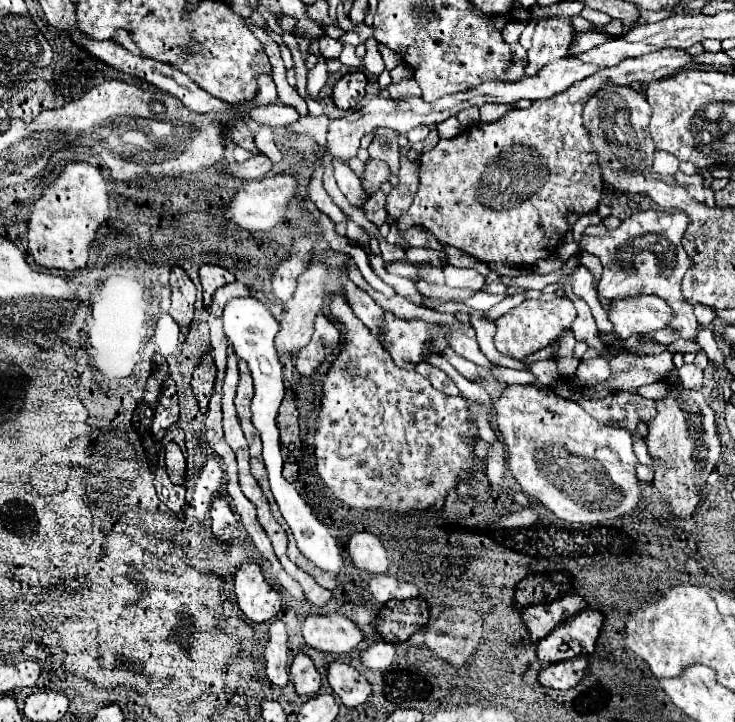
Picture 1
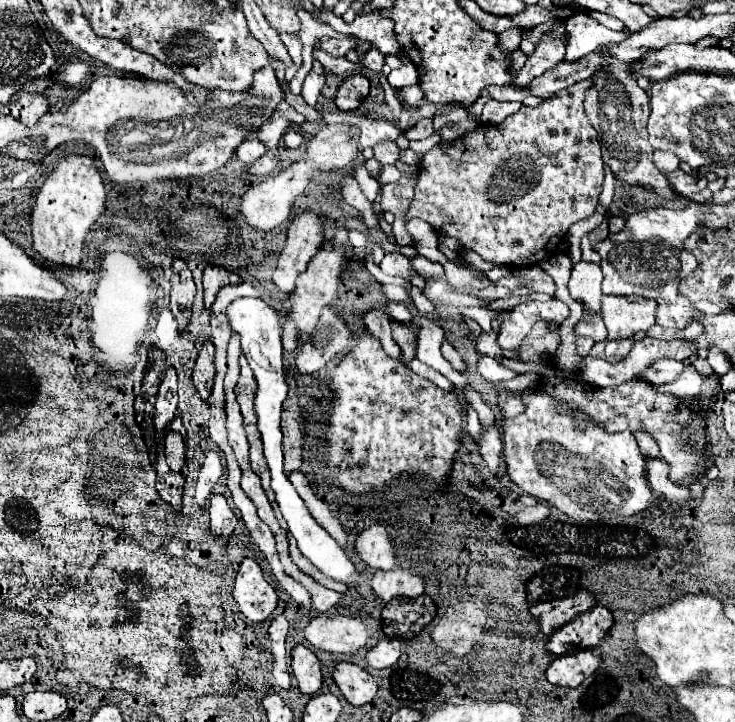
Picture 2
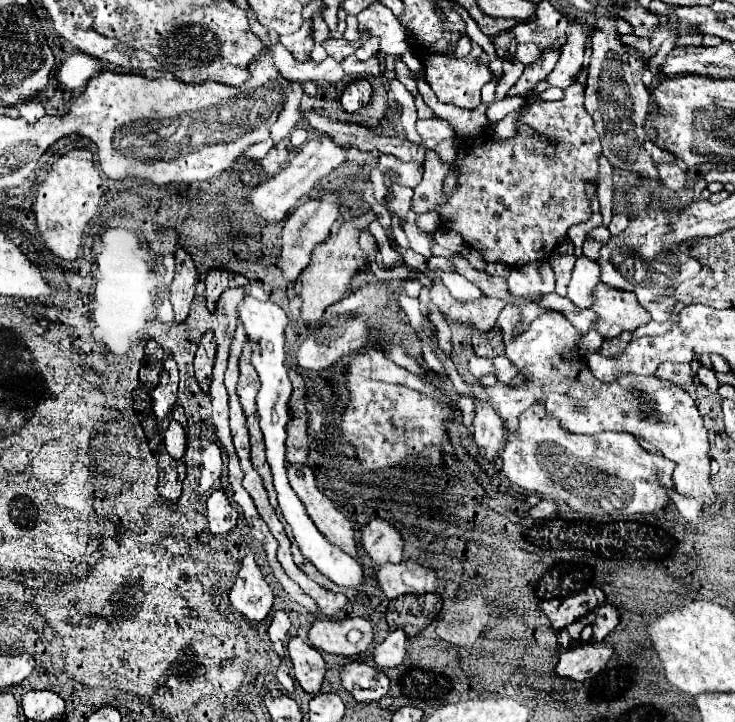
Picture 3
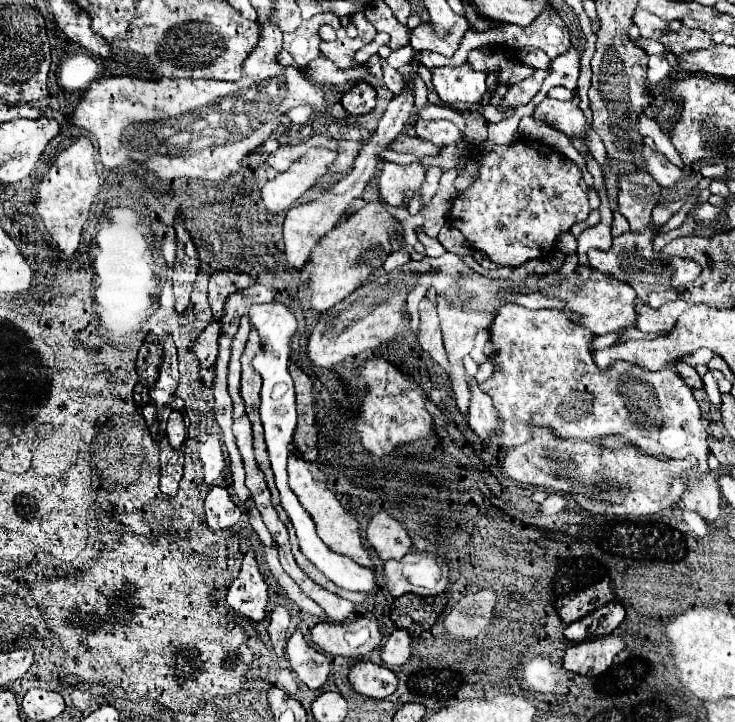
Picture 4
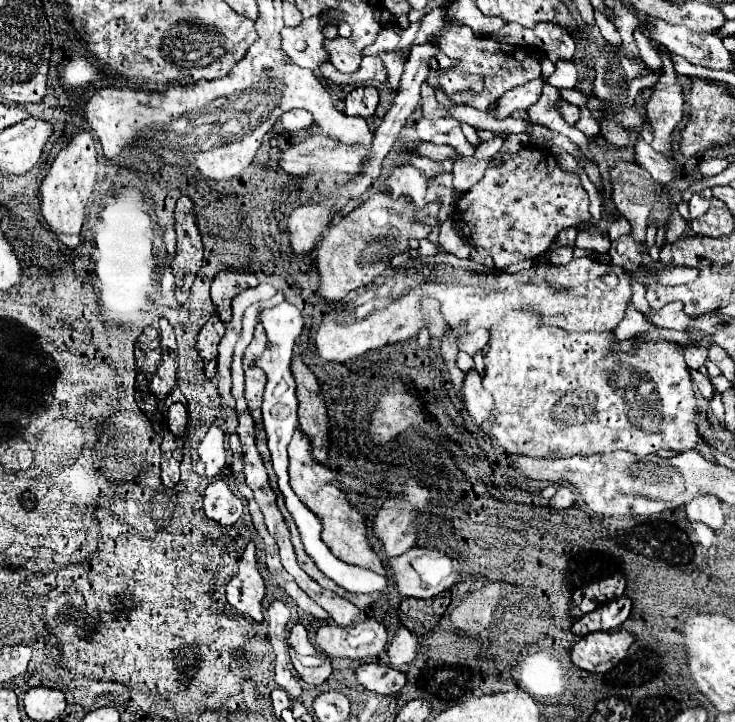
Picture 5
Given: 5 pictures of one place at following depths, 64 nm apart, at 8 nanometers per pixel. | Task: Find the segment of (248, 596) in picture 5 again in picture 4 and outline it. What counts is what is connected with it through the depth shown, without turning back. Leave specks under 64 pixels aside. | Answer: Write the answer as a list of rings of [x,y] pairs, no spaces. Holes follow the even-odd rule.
[[[246,552],[240,574],[228,588],[228,604],[240,616],[256,622],[264,620],[268,606],[268,586],[258,570],[258,562],[254,552]]]

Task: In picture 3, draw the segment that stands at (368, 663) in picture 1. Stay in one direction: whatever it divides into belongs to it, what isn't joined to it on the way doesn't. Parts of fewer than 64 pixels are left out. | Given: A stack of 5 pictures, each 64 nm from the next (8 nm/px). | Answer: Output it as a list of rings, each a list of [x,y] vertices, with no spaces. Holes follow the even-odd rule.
[[[400,630],[390,632],[386,636],[386,640],[380,642],[372,652],[372,658],[374,658],[376,666],[378,668],[394,668],[394,666],[398,666],[406,656],[406,640],[408,638]]]

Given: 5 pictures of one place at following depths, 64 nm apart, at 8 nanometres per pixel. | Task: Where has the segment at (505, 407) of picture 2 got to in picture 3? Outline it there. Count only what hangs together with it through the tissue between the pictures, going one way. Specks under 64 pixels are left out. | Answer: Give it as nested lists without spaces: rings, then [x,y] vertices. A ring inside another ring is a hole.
[[[506,306],[498,324],[502,326],[506,356],[520,368],[520,374],[528,376],[528,384],[520,388],[508,388],[504,382],[486,388],[486,394],[492,400],[492,408],[504,420],[506,430],[514,431],[518,425],[518,414],[522,414],[538,398],[546,402],[548,414],[560,418],[564,428],[570,428],[576,434],[596,434],[596,432],[628,432],[636,440],[646,440],[654,444],[660,454],[672,462],[676,468],[672,472],[674,486],[682,494],[694,496],[702,506],[712,506],[716,500],[710,486],[710,458],[708,458],[708,432],[702,424],[694,400],[676,384],[624,374],[612,384],[604,384],[588,372],[584,358],[580,356],[580,338],[582,334],[564,318],[560,312],[544,312],[532,322],[532,328],[524,336],[512,338],[512,324],[520,320],[516,306]]]

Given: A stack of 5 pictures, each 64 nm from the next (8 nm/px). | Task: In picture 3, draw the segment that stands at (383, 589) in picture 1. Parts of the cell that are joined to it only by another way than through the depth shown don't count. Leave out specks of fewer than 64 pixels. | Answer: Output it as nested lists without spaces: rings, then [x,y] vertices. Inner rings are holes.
[[[416,562],[384,564],[376,572],[376,582],[388,600],[402,594],[428,594],[438,586],[438,574]]]

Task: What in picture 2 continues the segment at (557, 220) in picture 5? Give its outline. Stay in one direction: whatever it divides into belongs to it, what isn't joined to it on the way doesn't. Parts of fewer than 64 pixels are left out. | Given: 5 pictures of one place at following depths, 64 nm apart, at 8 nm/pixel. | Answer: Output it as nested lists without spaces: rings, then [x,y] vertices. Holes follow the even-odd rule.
[[[590,78],[582,80],[534,108],[522,106],[516,114],[496,126],[478,126],[448,146],[436,144],[422,156],[416,196],[404,220],[420,218],[436,232],[456,238],[462,248],[472,250],[494,264],[532,266],[554,254],[564,242],[568,228],[594,214],[602,192],[604,162],[600,156],[600,142],[582,108],[584,94],[592,86],[594,82]]]

